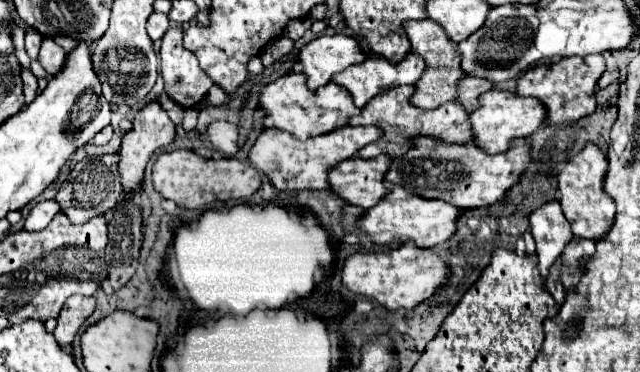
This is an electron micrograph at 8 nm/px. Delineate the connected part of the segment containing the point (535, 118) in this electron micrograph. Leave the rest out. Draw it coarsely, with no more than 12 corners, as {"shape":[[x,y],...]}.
{"shape":[[497,91],[469,117],[475,143],[505,153],[547,119],[537,97]]}

